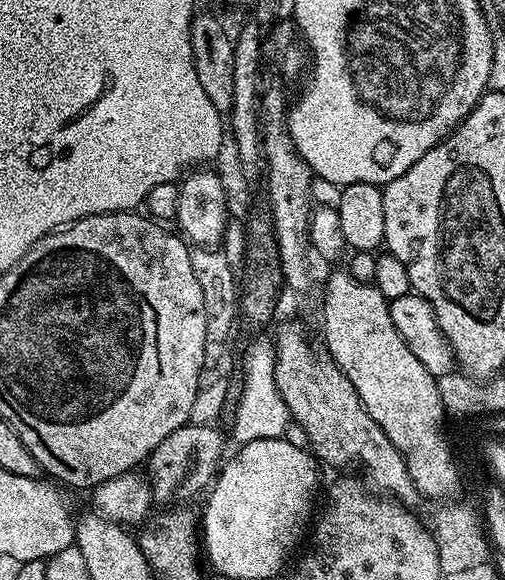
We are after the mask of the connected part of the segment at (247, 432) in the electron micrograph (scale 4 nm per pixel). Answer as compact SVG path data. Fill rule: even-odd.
M268 338L252 342L244 355L244 385L234 419L234 437L239 444L254 440L279 439L292 421L289 409L274 381L275 344Z

